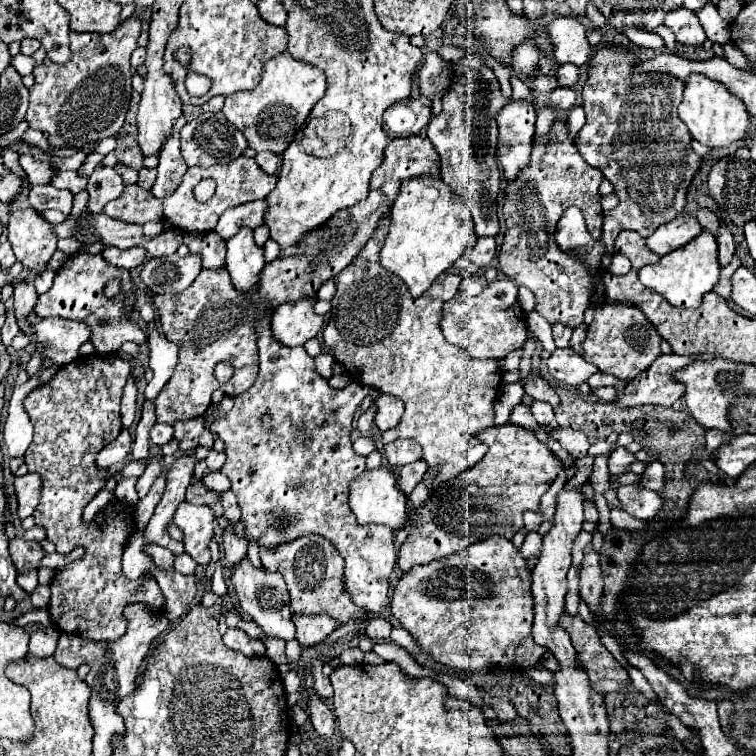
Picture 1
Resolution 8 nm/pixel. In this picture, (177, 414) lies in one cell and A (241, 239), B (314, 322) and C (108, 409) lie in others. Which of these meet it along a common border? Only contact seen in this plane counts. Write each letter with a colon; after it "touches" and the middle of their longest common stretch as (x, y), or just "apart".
A: touches (236, 288)
B: touches (292, 301)
C: apart

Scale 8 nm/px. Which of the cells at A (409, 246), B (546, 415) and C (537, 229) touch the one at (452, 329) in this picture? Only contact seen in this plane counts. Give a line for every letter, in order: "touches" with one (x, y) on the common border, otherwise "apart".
A: apart
B: apart
C: touches (512, 280)

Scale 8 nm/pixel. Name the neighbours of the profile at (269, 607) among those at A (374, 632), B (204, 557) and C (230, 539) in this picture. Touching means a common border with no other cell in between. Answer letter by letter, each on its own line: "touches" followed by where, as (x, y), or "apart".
A: apart
B: apart
C: touches (237, 561)

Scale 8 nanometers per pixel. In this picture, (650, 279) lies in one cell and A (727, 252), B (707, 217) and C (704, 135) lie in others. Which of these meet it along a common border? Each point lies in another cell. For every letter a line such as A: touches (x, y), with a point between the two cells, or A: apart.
A: touches (717, 251)
B: touches (710, 232)
C: apart

